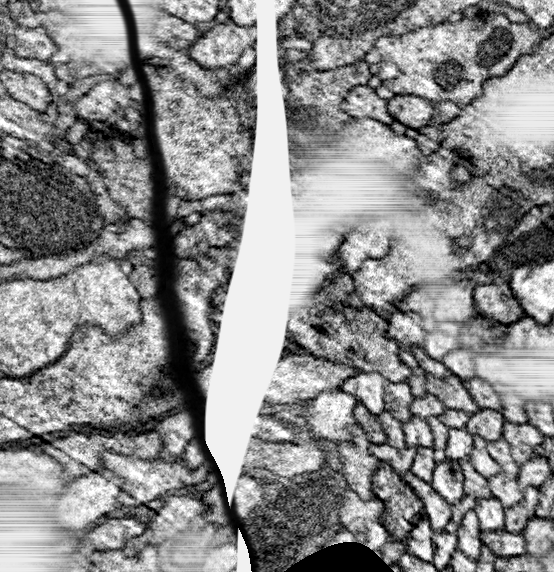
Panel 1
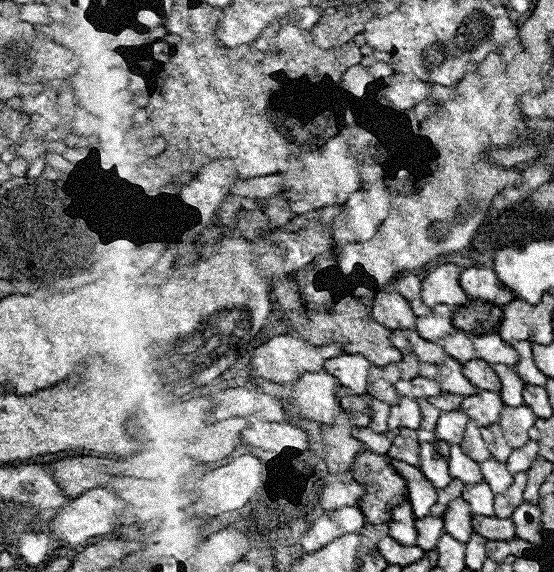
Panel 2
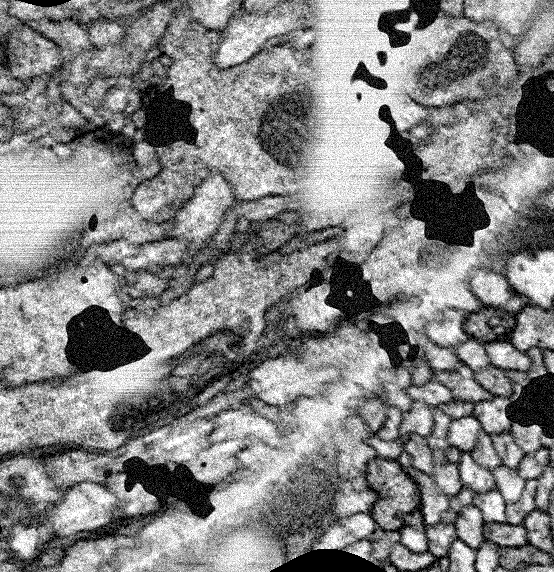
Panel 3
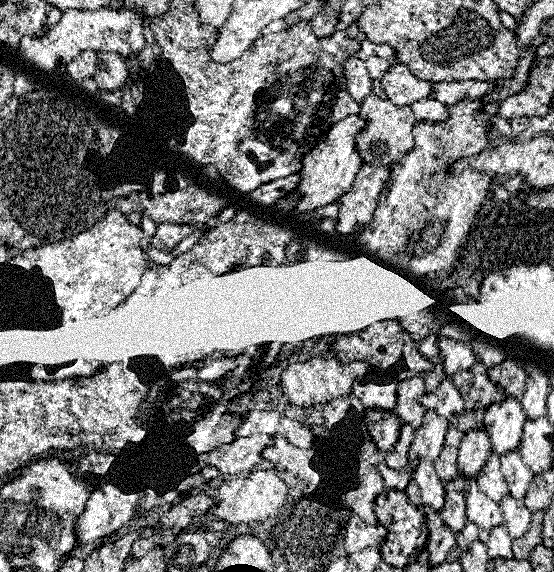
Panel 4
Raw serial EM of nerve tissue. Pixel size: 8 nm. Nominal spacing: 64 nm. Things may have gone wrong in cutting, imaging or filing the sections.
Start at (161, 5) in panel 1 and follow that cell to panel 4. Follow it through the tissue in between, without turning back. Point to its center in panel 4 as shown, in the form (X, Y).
(215, 4)

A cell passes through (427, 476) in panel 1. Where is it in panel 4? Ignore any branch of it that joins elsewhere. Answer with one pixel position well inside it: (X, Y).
(424, 488)

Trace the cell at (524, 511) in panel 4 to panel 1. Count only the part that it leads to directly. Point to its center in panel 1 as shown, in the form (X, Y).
(506, 490)

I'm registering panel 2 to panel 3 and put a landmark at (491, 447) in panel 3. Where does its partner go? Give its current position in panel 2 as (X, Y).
(480, 441)

